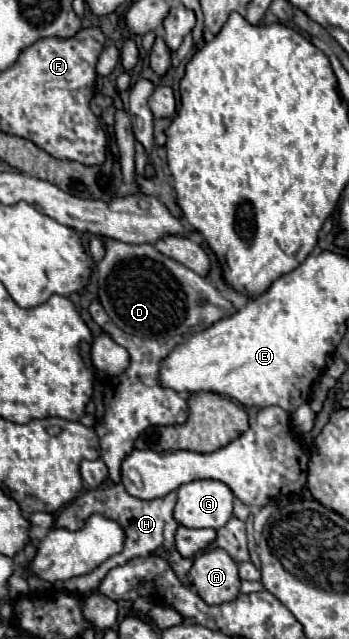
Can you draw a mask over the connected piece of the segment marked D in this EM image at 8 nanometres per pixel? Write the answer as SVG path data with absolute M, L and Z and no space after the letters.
M109 238L105 248L105 258L97 264L99 302L115 326L127 334L139 338L185 336L237 312L213 284L207 284L199 274L161 254L151 244L125 244Z

